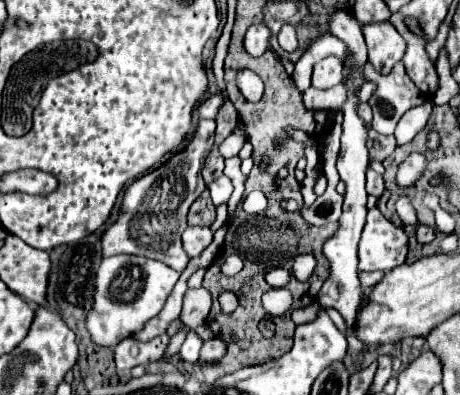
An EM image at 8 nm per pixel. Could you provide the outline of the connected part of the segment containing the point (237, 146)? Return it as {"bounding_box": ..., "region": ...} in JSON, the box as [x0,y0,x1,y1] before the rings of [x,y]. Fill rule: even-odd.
{"bounding_box":[219,134,245,158],"region":[[[231,134],[229,138],[225,138],[225,140],[219,144],[219,152],[221,152],[225,158],[229,158],[229,156],[239,154],[239,150],[243,148],[243,144],[245,144],[245,138],[243,138],[243,136]]]}

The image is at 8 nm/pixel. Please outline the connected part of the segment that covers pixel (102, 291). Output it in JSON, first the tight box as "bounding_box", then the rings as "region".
{"bounding_box":[85,254,179,346],"region":[[[127,254],[103,260],[95,274],[93,306],[85,316],[85,328],[91,334],[91,342],[99,346],[115,346],[129,334],[141,330],[147,320],[161,312],[177,280],[179,272],[159,260]]]}

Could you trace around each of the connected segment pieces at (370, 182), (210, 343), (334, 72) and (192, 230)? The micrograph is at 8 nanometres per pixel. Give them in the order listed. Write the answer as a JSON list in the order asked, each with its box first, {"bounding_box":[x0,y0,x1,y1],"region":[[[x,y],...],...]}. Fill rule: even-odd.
[{"bounding_box":[367,170,383,196],"region":[[[367,170],[367,192],[371,196],[383,194],[383,178],[375,170]]]},{"bounding_box":[199,338,225,362],"region":[[[211,338],[211,340],[205,340],[205,342],[203,342],[199,360],[201,360],[201,362],[219,360],[223,354],[225,354],[225,344],[223,344],[219,338]]]},{"bounding_box":[313,58,343,90],"region":[[[335,58],[321,60],[313,68],[313,86],[319,90],[333,88],[335,84],[341,82],[341,78],[343,78],[343,64],[339,64],[339,60]]]},{"bounding_box":[183,226,213,258],"region":[[[187,226],[187,230],[183,232],[183,248],[185,252],[195,258],[199,256],[213,240],[213,232],[205,226]]]}]

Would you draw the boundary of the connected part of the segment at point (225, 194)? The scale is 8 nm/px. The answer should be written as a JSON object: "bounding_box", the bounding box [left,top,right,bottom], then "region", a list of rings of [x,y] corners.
{"bounding_box":[209,176,233,206],"region":[[[221,176],[219,180],[209,184],[209,192],[211,192],[213,204],[221,206],[221,204],[225,204],[229,200],[229,196],[233,192],[233,184],[231,184],[231,180],[227,176]]]}

